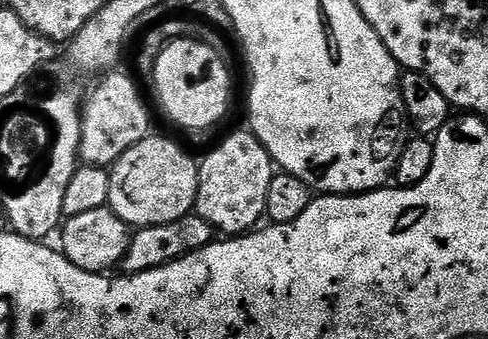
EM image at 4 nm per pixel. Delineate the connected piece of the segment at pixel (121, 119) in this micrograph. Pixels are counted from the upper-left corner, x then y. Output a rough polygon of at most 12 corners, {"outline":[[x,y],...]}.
{"outline":[[110,72],[81,103],[78,157],[113,166],[151,133],[133,80]]}

